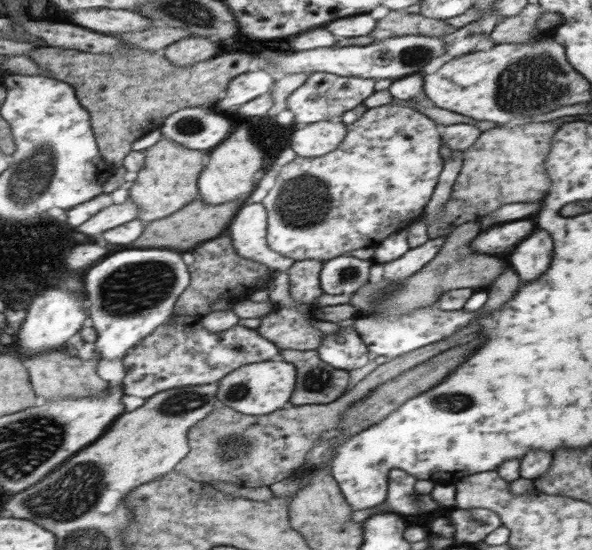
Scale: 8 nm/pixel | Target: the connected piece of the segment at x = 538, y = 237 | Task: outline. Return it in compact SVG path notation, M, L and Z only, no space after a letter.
M534 232L514 256L508 258L510 266L516 270L520 280L532 282L536 276L542 276L552 260L552 242L546 232Z

